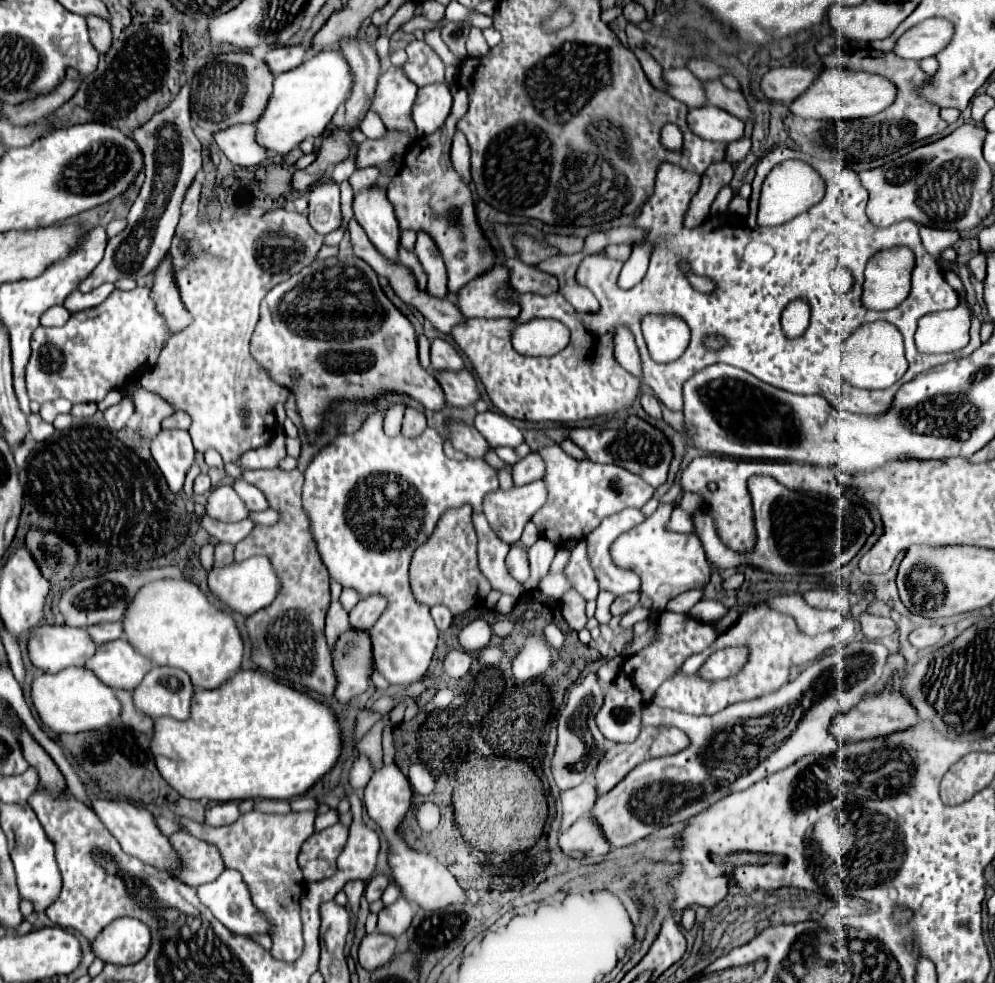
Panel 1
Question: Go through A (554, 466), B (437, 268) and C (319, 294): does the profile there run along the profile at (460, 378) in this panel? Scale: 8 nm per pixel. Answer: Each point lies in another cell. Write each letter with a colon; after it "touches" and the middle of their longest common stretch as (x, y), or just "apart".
A: apart
B: apart
C: touches (439, 385)

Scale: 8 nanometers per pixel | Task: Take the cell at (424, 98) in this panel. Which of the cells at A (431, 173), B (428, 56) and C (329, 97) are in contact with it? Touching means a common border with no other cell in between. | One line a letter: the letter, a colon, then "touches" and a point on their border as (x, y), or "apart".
A: touches (445, 120)
B: touches (432, 83)
C: apart

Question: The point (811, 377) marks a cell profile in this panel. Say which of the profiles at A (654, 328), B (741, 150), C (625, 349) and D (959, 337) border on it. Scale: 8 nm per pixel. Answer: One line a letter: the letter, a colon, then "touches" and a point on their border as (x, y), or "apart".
A: touches (646, 343)
B: touches (729, 161)
C: touches (636, 348)
D: touches (943, 352)

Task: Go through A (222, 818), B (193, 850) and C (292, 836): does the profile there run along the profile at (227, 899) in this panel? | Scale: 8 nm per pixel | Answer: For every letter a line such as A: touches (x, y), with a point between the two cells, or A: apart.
A: apart
B: touches (213, 880)
C: touches (251, 897)

